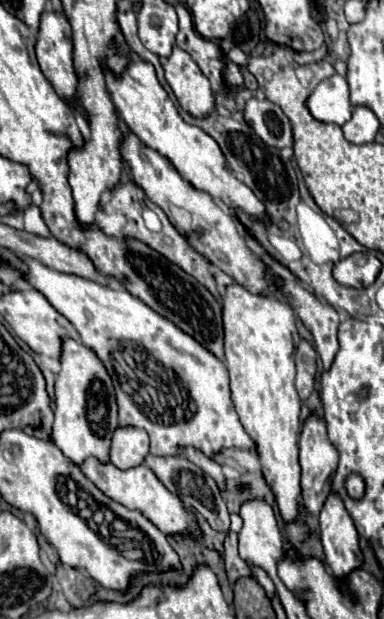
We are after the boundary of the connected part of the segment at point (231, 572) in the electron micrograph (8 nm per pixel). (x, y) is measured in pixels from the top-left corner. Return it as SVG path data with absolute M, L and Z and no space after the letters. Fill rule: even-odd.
M228 533L226 541L224 541L224 563L226 563L226 575L230 585L234 585L240 577L248 577L250 567L248 563L238 555L238 535L236 533Z

